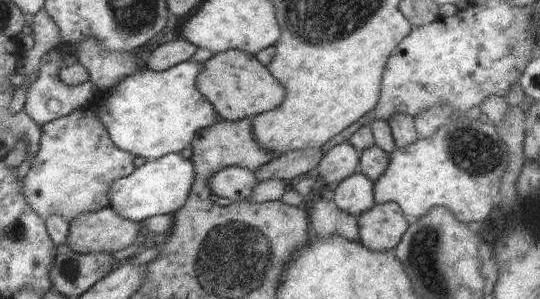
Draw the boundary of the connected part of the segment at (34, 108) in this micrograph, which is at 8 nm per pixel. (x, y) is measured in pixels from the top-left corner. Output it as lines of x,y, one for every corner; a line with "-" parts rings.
51,50
44,59
52,61
46,61
46,69
42,69
42,73
27,90
22,111
32,111
32,115
36,115
40,123
45,124
67,116
95,97
94,85
89,80
76,86
68,86
60,81
58,61
62,59
62,55
62,52

